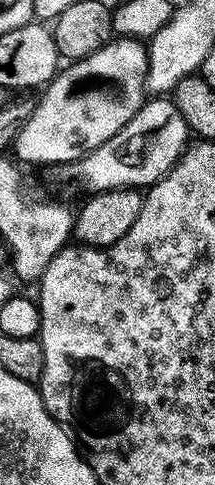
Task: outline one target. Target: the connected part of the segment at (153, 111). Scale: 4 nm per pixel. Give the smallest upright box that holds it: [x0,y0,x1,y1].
[53,97,191,192]

